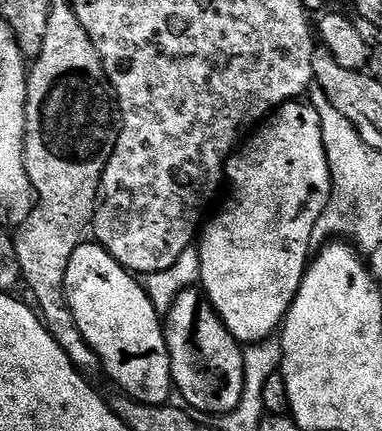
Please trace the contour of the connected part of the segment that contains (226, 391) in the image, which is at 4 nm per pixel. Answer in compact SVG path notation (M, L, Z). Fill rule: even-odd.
M201 288L185 289L176 303L172 303L164 317L164 332L170 352L170 376L177 396L179 393L191 410L199 409L194 410L199 414L231 413L244 391L243 346L230 334L228 327L224 327Z

